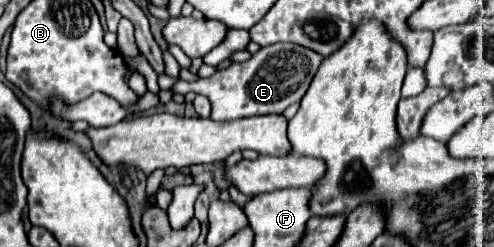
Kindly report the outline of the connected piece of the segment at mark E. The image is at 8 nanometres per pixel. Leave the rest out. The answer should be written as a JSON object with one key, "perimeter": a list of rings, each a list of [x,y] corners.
{"perimeter":[[[278,42],[260,48],[256,54],[252,54],[250,60],[242,64],[230,64],[228,68],[214,72],[210,78],[198,78],[194,82],[178,80],[172,92],[204,94],[212,104],[210,120],[236,120],[262,114],[282,114],[290,104],[302,100],[312,78],[318,72],[320,62],[322,56],[310,48],[292,42]]]}

